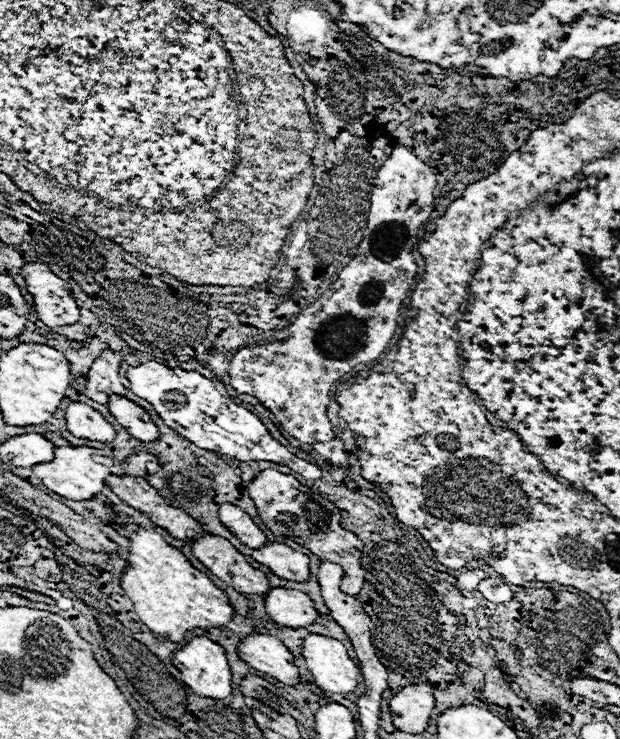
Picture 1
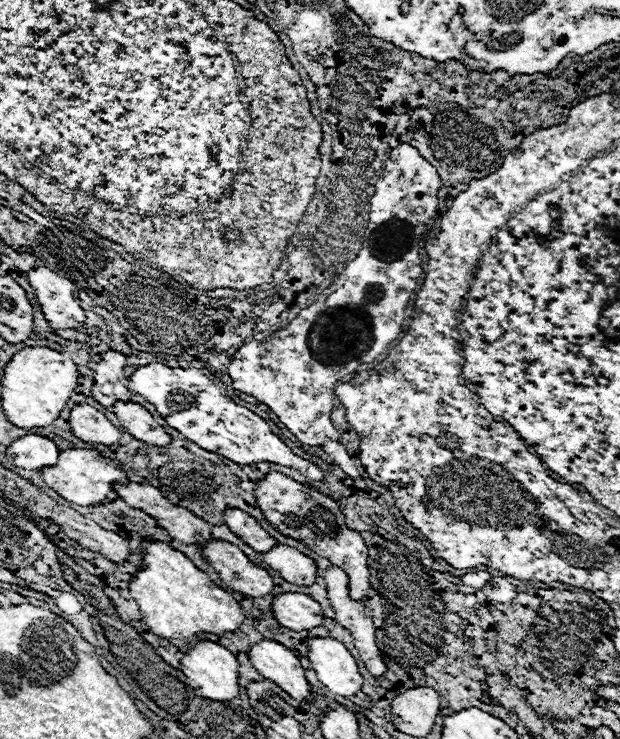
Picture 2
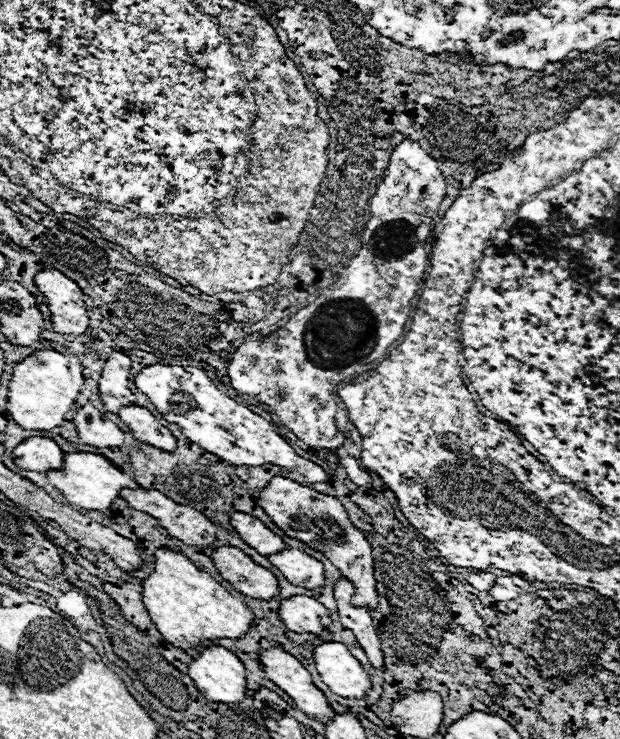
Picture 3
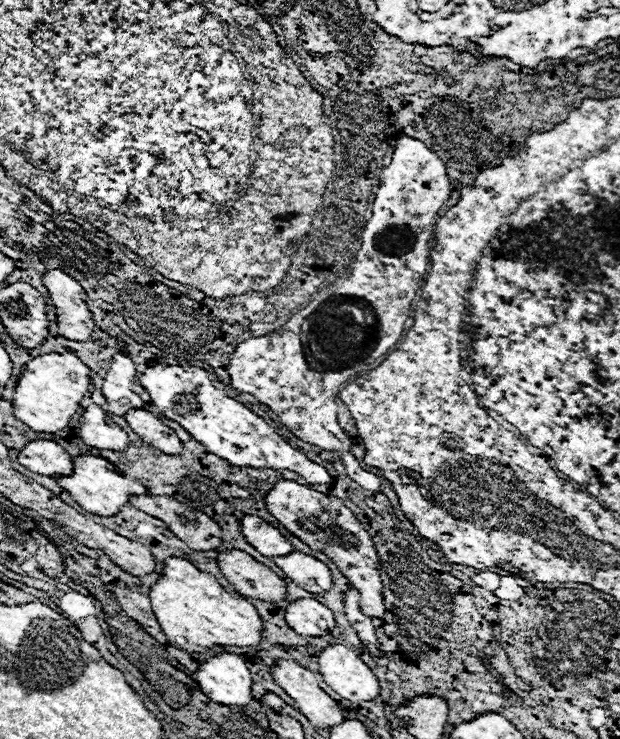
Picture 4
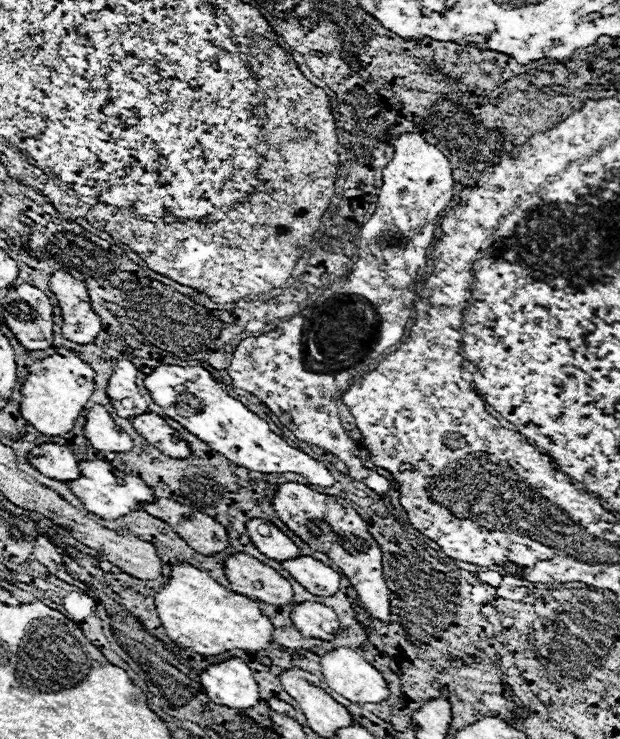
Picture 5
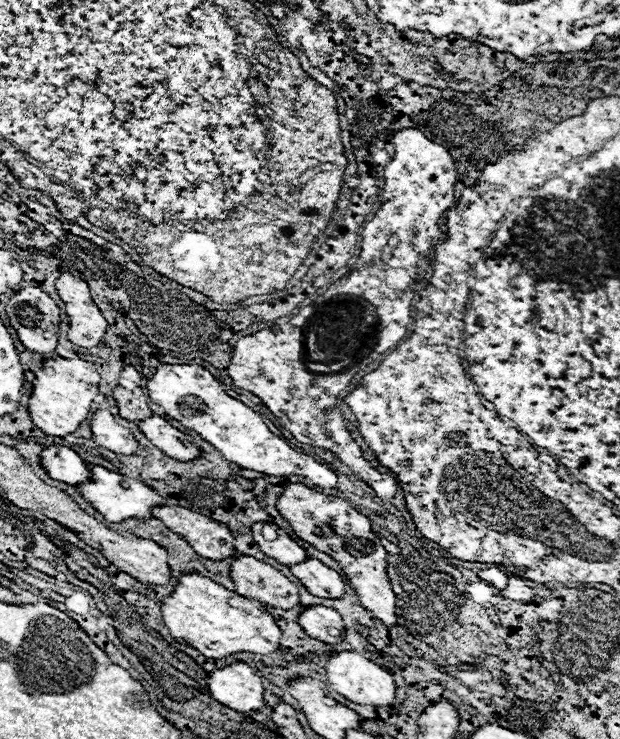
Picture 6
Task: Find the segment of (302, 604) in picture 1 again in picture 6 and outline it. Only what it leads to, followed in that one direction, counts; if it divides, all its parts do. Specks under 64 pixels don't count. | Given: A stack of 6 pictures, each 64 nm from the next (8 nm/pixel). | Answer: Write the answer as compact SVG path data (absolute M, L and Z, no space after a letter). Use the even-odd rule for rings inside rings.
M310 606L304 608L298 624L312 636L314 640L324 640L326 644L340 644L346 634L344 620L334 608L326 606Z

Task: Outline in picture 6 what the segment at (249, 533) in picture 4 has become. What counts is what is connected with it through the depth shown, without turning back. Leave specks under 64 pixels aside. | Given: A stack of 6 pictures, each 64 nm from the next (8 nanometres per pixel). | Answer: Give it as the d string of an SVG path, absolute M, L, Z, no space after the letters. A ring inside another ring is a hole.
M262 522L252 524L252 536L254 536L256 544L260 546L260 550L262 550L266 556L278 560L278 562L284 564L284 566L292 566L292 564L300 564L300 562L308 560L306 550L304 550L302 546L298 546L298 544L286 534L286 530L276 528L276 532L278 532L278 538L276 538L276 540L264 540L264 538L262 538Z

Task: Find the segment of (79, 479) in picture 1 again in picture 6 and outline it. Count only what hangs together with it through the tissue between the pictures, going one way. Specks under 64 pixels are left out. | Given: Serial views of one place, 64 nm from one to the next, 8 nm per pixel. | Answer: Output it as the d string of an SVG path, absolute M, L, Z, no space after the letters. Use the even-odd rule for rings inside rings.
M90 466L90 470L92 470L94 480L88 482L88 484L78 484L76 490L110 522L122 522L126 518L128 520L130 518L148 520L148 518L152 518L152 508L166 504L166 500L158 492L154 492L152 488L144 486L142 482L138 482L134 478L110 472L110 470L102 468L102 466Z

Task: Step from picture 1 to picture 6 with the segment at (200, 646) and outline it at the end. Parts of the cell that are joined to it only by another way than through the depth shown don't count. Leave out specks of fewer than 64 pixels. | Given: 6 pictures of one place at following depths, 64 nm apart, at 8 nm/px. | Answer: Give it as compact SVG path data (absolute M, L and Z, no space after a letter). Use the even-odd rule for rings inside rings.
M234 662L208 674L208 690L214 700L236 712L260 712L264 702L262 678L244 662Z

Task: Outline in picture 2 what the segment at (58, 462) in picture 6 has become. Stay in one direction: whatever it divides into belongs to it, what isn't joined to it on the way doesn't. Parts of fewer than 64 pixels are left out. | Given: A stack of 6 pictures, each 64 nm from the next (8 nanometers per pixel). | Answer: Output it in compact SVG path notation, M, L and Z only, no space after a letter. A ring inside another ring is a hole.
M28 434L14 440L6 450L8 462L24 470L40 470L44 466L52 466L56 464L58 454L60 450L50 438L36 434Z

